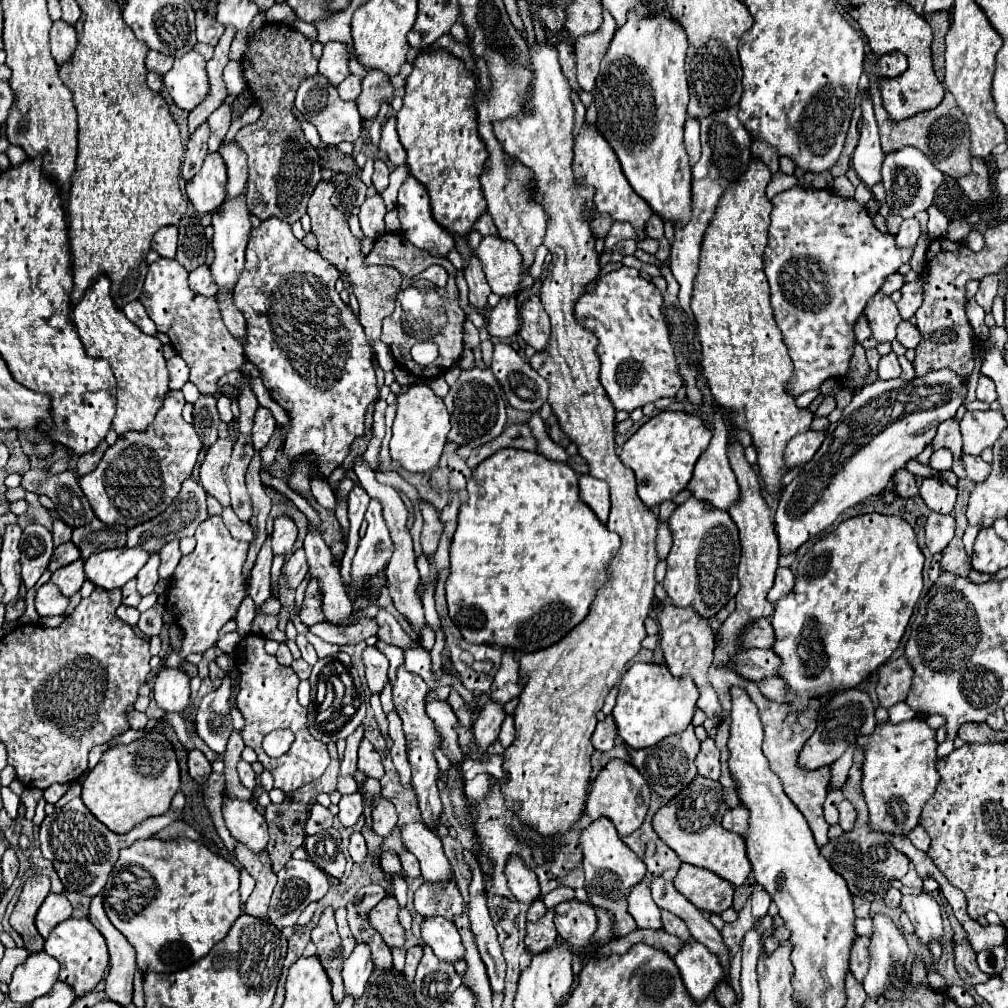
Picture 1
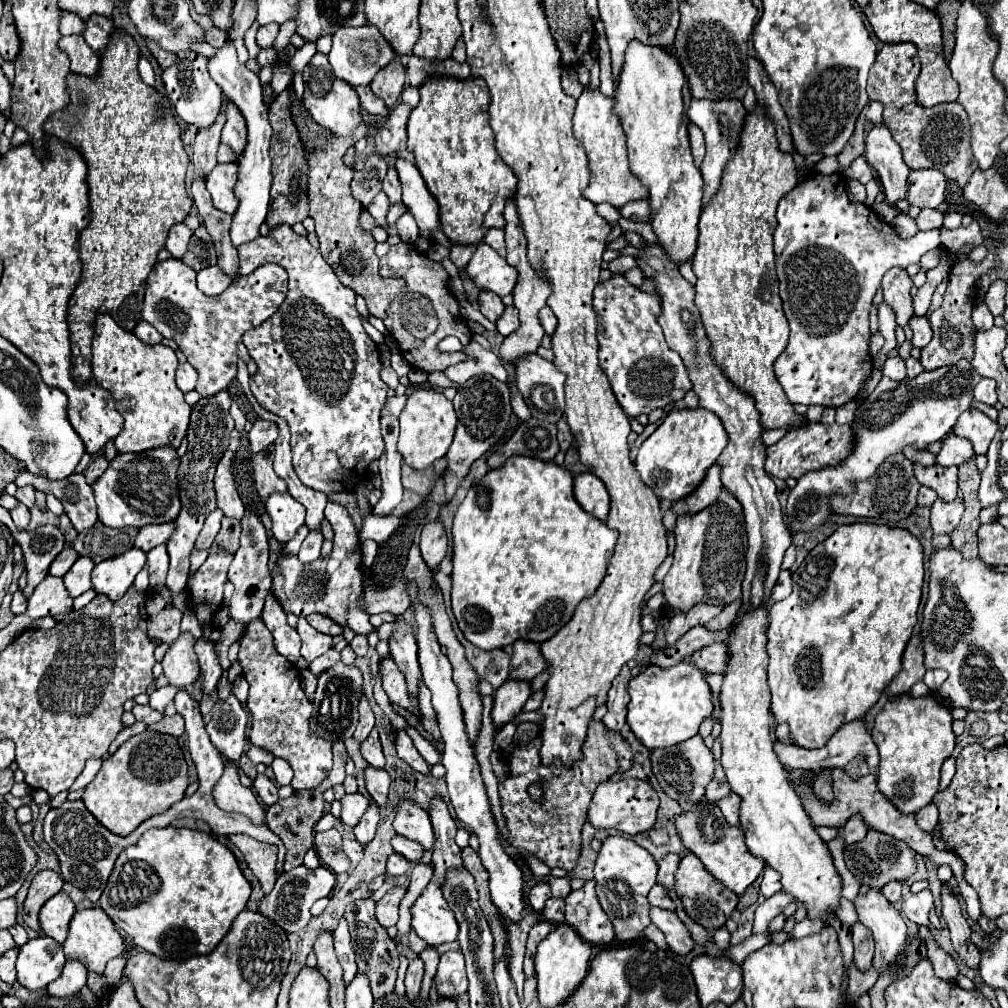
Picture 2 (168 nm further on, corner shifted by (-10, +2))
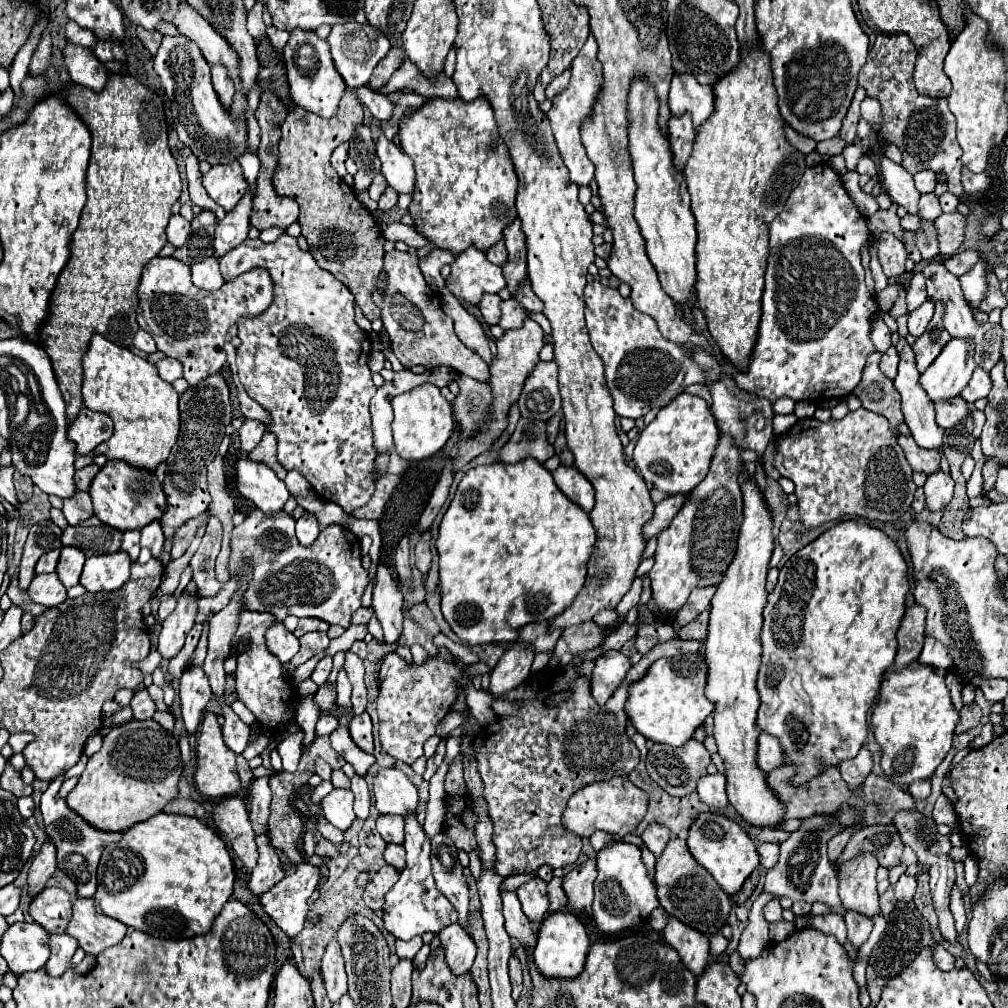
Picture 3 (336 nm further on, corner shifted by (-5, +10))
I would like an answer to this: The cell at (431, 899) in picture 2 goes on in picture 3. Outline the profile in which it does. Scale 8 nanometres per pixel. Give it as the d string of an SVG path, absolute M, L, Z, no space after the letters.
M405 817L405 841L403 847L407 851L407 867L401 871L399 881L385 893L385 907L383 907L383 923L385 929L395 937L409 941L415 935L423 933L439 933L443 927L457 923L455 907L437 891L433 875L431 875L431 861L429 861L429 837L425 829L419 825L417 817Z

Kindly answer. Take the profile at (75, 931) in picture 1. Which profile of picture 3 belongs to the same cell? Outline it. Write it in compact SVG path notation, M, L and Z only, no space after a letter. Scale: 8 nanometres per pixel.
M77 899L65 933L75 937L85 953L97 955L103 949L117 945L125 937L125 931L127 927L121 921L97 913L93 899Z

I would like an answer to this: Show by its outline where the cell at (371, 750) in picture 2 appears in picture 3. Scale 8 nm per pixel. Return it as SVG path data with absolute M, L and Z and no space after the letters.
M369 713L353 715L349 723L349 731L357 747L361 747L365 753L373 753L373 735L371 735L371 717Z

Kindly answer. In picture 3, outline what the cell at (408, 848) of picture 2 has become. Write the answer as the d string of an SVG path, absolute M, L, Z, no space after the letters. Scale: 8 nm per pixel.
M379 815L377 817L377 831L387 843L403 843L403 817L399 815Z

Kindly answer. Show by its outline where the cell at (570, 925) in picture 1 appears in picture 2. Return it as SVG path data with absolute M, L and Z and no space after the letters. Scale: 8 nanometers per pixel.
M594 881L566 897L566 923L592 945L610 945L614 941L612 921L598 903Z

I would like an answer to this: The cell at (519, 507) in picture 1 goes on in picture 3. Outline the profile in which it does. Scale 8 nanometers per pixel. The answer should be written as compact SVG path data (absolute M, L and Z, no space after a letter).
M527 457L509 465L509 473L501 461L471 467L443 515L435 541L439 553L441 613L453 633L469 645L515 643L517 629L533 621L553 619L573 603L585 583L593 545L595 529L589 515L559 493L553 475L539 461Z

